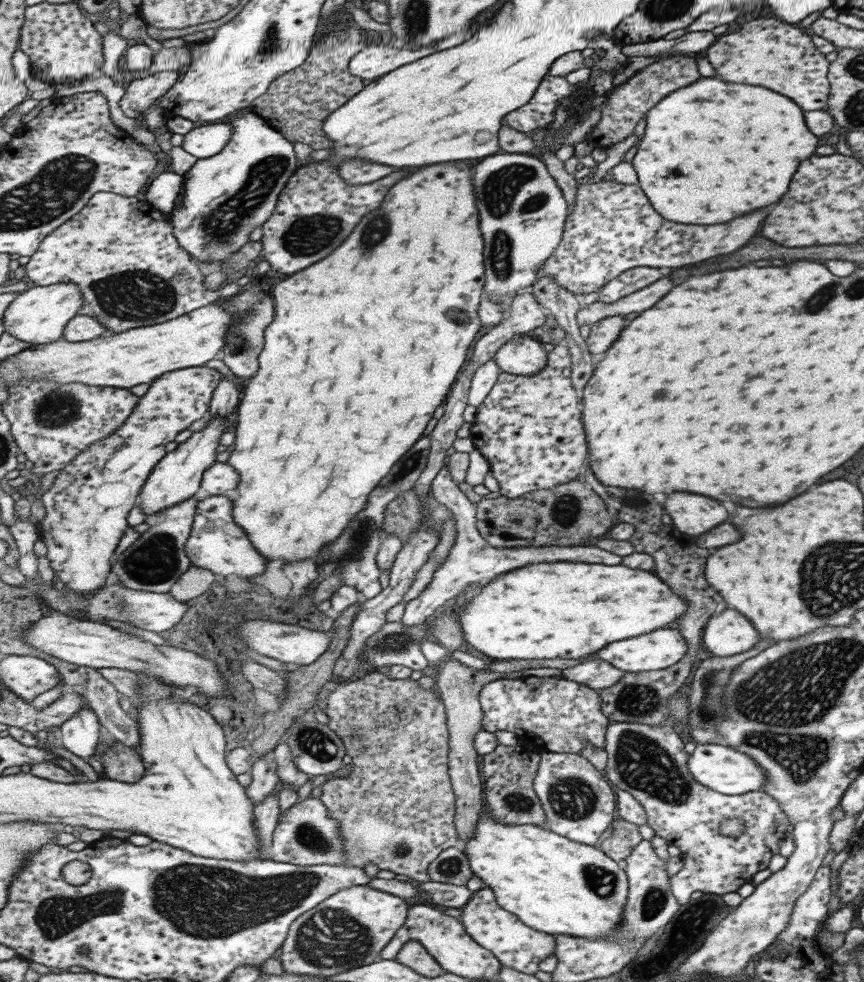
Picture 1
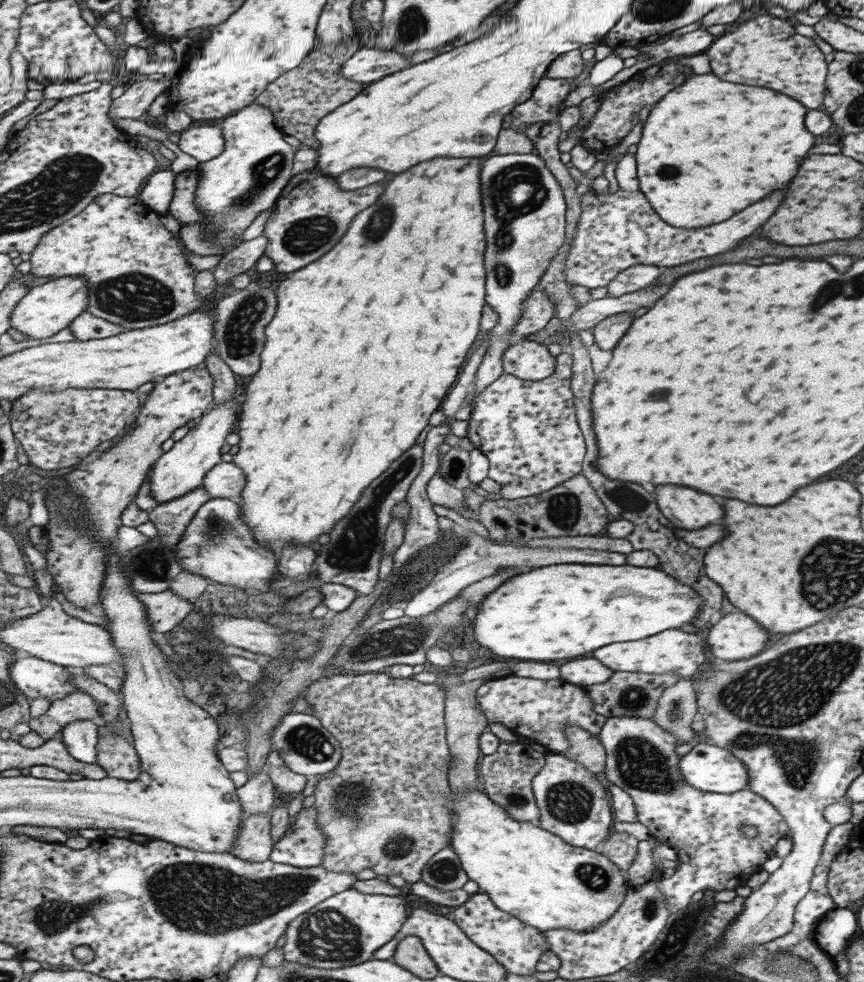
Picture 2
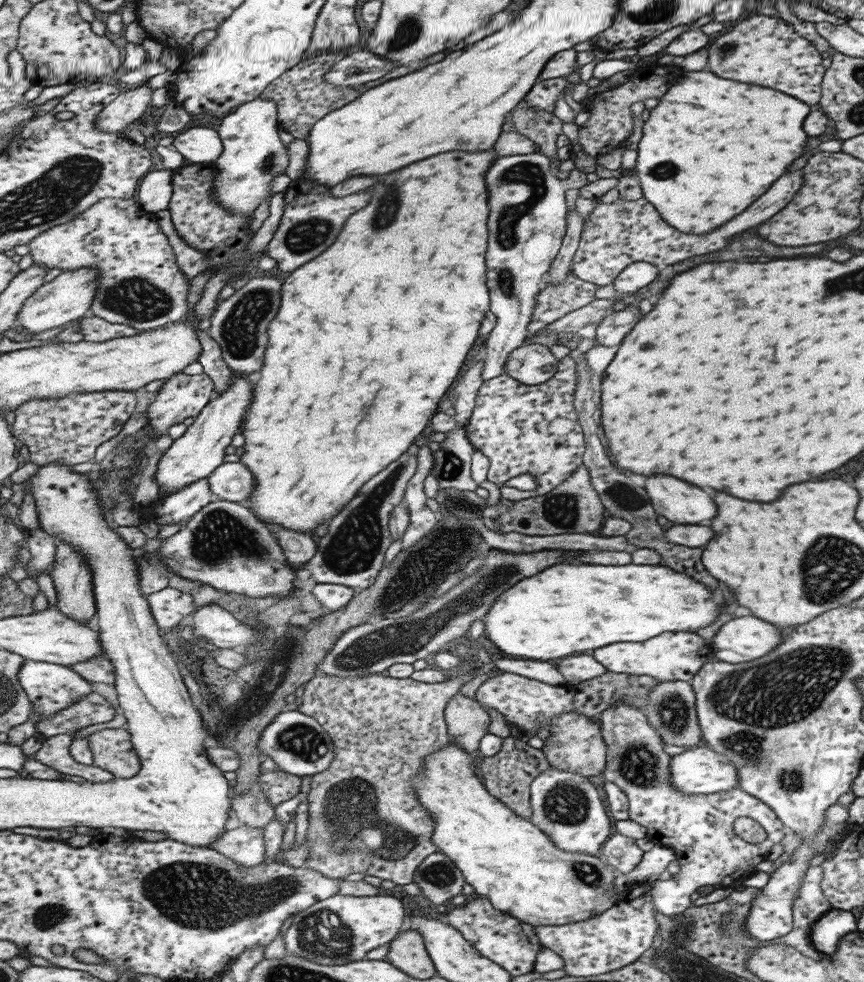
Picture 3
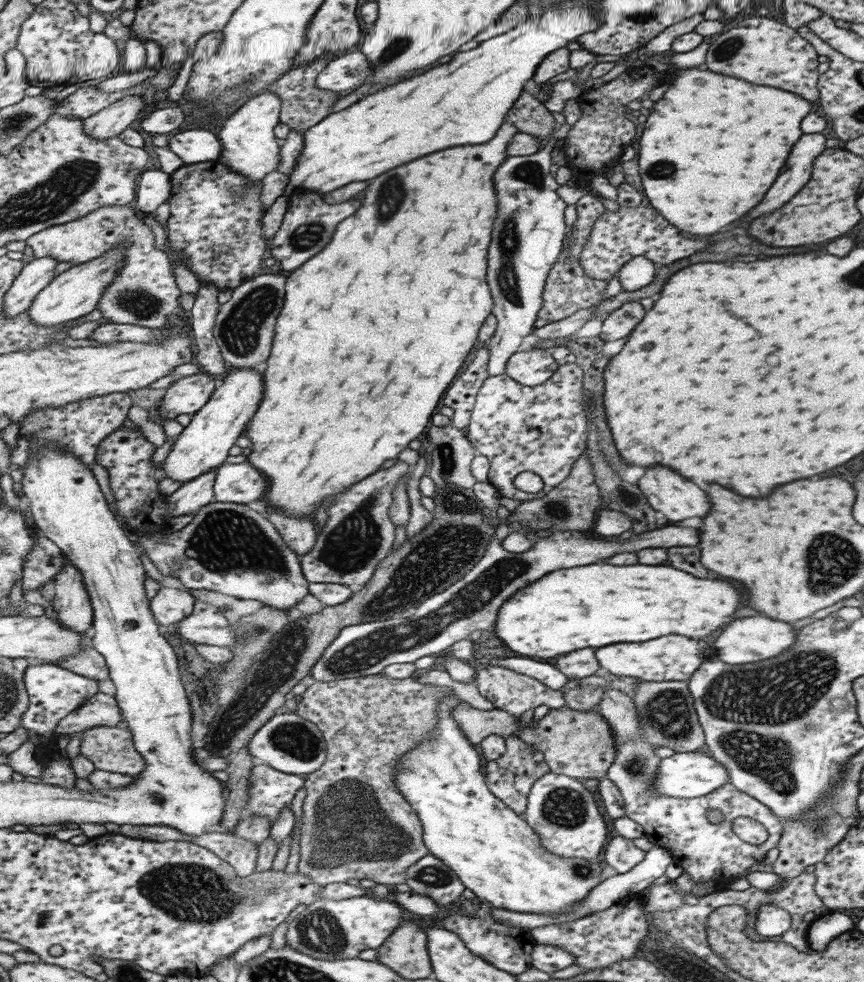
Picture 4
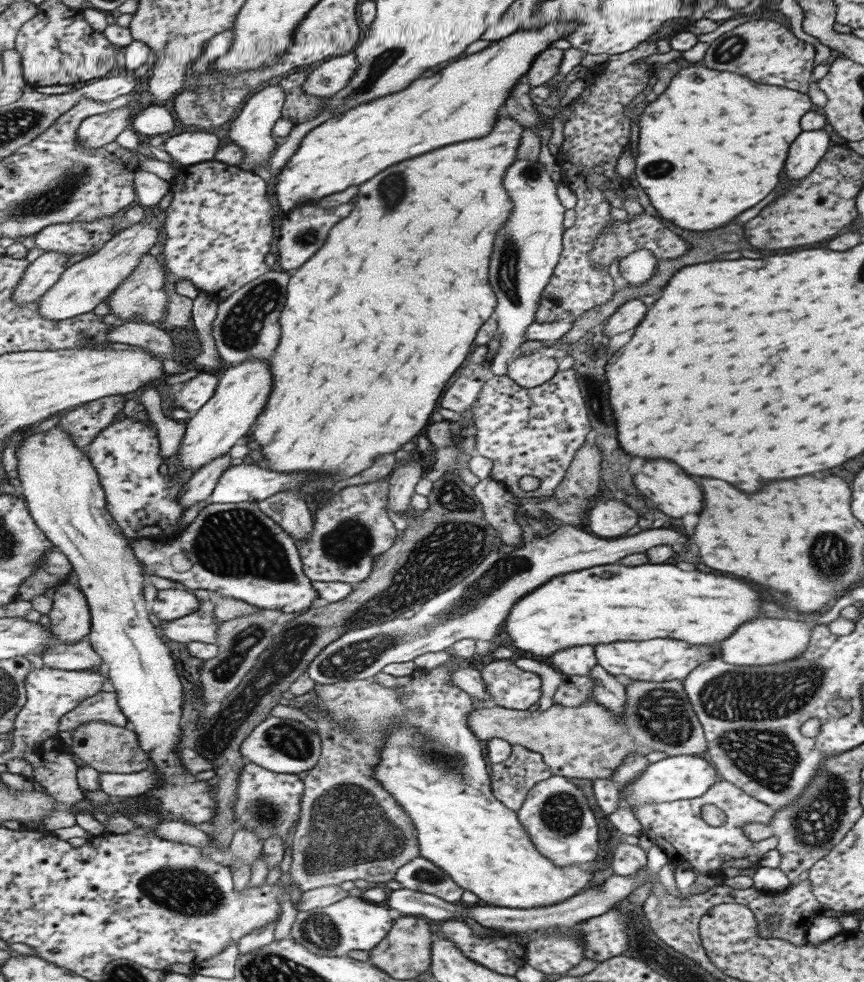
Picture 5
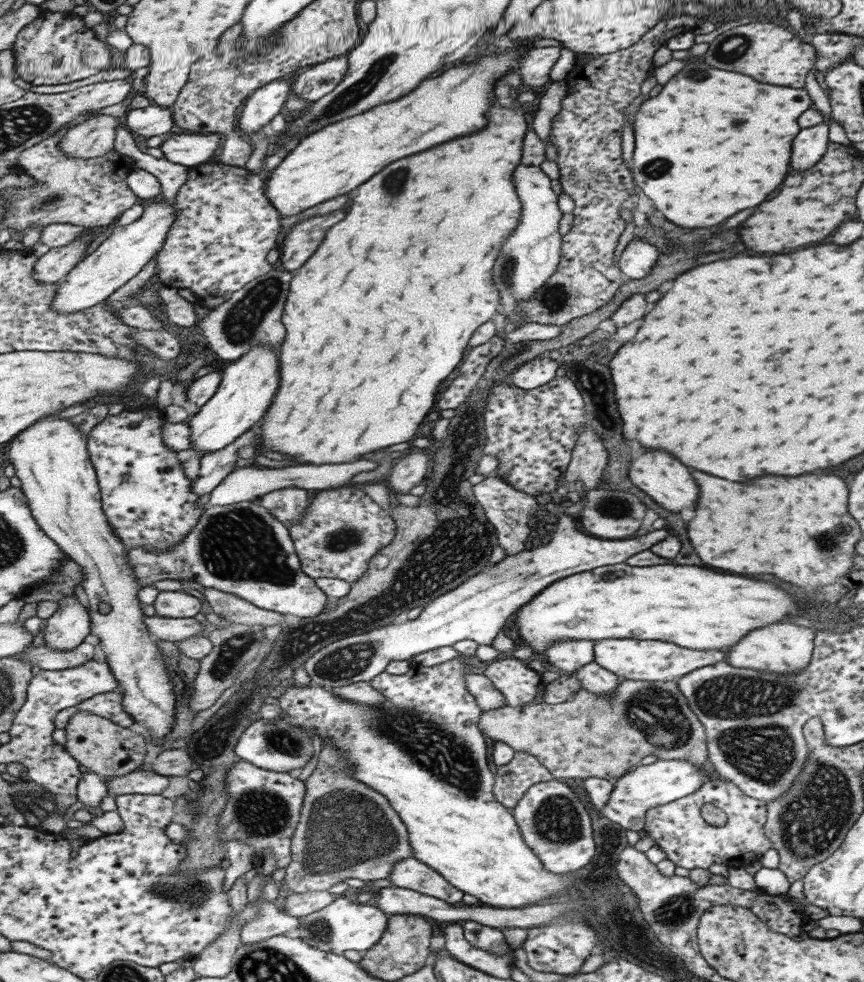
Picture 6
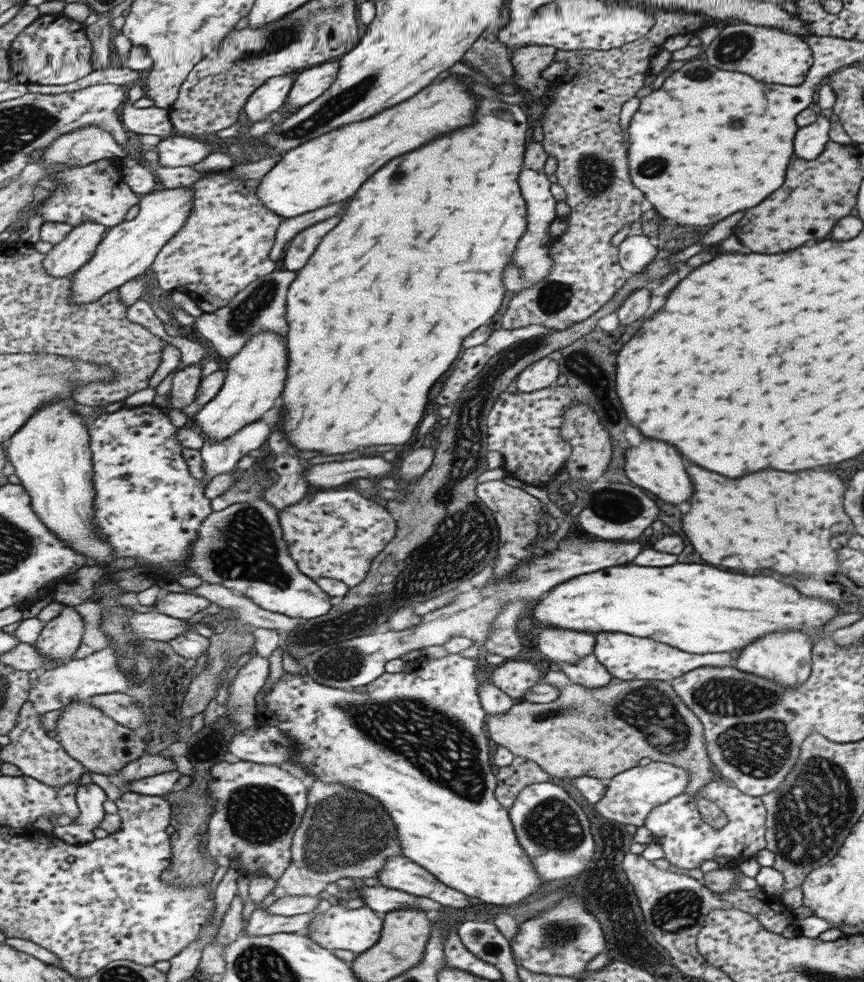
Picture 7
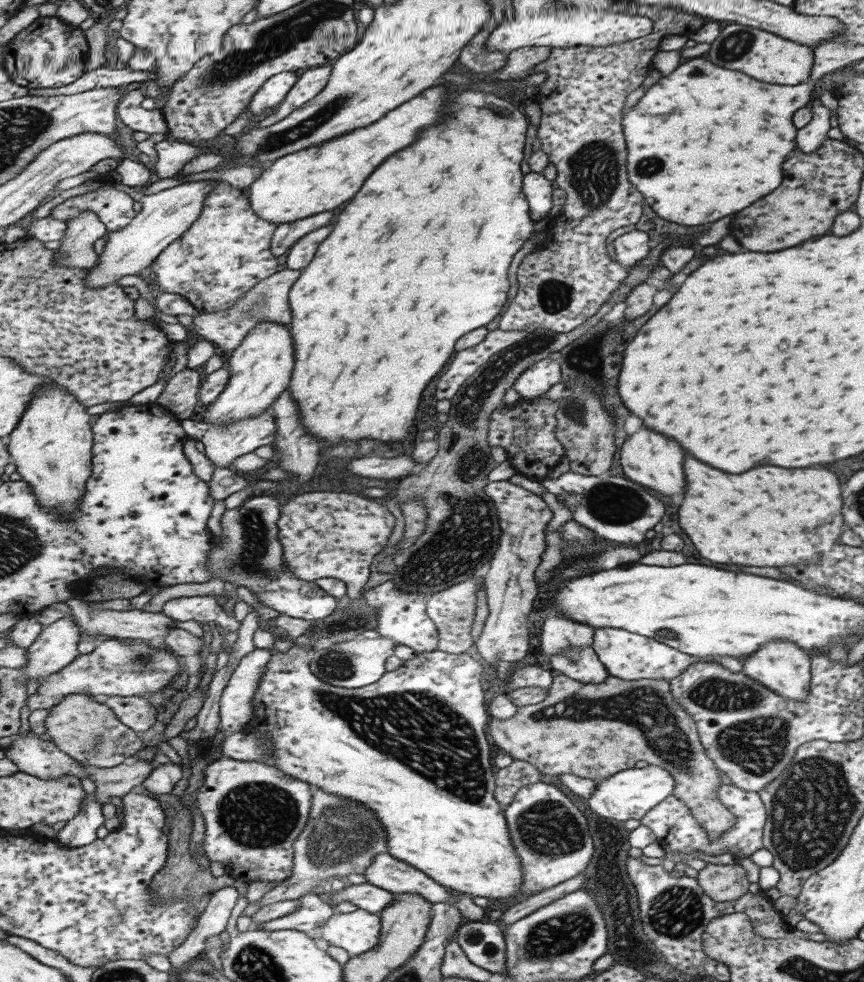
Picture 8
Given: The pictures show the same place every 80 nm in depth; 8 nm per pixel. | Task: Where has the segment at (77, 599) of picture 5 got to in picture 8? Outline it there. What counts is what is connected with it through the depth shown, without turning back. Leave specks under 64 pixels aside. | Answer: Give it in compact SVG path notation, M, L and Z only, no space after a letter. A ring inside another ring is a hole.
M72 615L66 616L61 620L57 620L53 624L45 626L43 632L39 635L39 638L28 648L26 652L28 663L26 668L23 668L27 679L33 680L35 678L37 681L41 682L44 678L63 670L68 667L74 660L77 660L79 654L79 642L81 642L81 632L82 628L76 623L75 617Z

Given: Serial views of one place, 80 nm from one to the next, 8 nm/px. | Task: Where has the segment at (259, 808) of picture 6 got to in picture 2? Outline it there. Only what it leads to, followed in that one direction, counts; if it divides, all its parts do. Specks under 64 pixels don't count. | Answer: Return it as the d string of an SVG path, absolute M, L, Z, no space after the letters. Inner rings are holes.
M273 751L269 755L269 775L273 779L276 786L276 794L280 797L293 797L301 790L305 790L307 786L308 777L305 775L297 774L287 767L287 763L283 760L277 751Z

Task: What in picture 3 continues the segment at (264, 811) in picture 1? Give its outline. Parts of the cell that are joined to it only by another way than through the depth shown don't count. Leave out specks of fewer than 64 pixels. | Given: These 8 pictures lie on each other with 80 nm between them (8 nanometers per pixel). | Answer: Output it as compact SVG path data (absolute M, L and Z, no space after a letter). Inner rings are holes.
M241 825L234 830L227 830L227 834L223 834L221 840L213 842L211 847L244 866L257 866L265 860L263 830L264 828Z

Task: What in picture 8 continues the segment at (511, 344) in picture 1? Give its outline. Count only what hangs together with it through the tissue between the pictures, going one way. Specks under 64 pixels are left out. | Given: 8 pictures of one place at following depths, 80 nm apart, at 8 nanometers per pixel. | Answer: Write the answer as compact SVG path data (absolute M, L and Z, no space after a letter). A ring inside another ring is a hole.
M547 357L538 360L535 364L532 364L514 383L514 390L524 398L525 400L535 399L541 396L543 392L547 392L553 384L557 384L561 378L561 372L559 372L559 362L555 364L552 359Z

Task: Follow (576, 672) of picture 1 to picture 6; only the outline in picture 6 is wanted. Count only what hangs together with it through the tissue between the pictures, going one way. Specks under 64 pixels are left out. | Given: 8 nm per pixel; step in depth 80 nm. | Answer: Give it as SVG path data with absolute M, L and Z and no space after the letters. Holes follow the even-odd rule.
M558 640L557 644L545 647L540 656L547 667L572 674L573 671L593 662L594 648L591 640Z

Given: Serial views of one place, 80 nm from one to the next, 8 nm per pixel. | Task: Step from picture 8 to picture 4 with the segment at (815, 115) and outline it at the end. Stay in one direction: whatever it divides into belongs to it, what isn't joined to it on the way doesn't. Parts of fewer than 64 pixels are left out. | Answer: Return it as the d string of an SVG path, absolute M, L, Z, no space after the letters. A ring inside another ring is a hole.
M807 133L801 136L801 140L797 140L797 144L793 144L785 162L789 168L785 168L783 174L777 176L777 180L771 184L761 204L757 204L751 210L749 220L761 214L767 214L775 208L778 209L807 182L813 161L825 148L825 140L825 136L821 133Z

